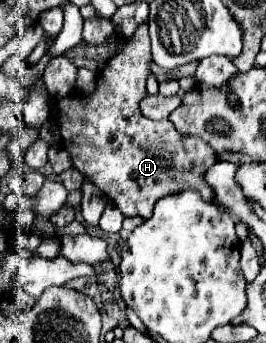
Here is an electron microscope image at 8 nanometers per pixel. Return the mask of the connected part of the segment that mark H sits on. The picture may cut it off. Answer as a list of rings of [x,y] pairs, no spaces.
[[[142,23],[124,49],[98,73],[98,87],[92,95],[64,97],[50,113],[58,121],[74,167],[82,175],[88,175],[124,217],[142,215],[144,219],[152,215],[154,203],[170,193],[194,189],[206,201],[212,201],[204,173],[216,159],[208,143],[202,143],[194,135],[180,135],[170,119],[152,121],[140,113],[138,103],[146,93],[148,73],[150,37],[148,25]]]

